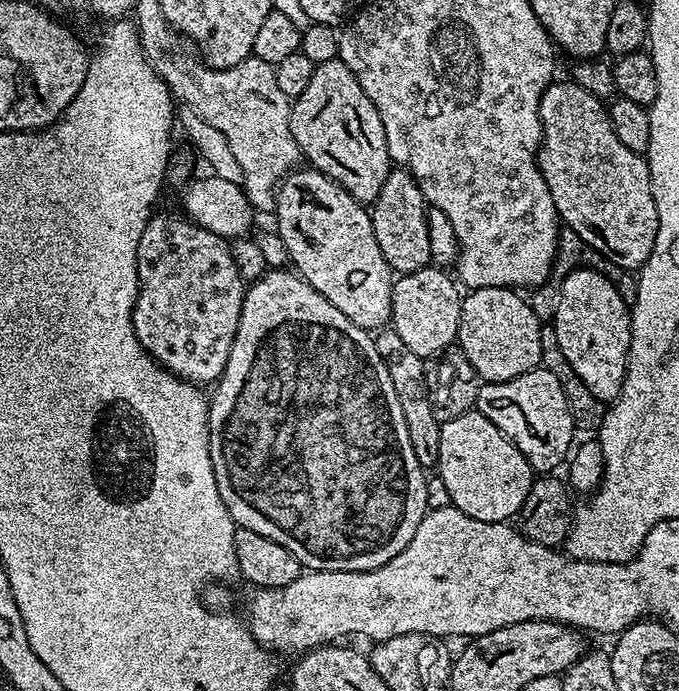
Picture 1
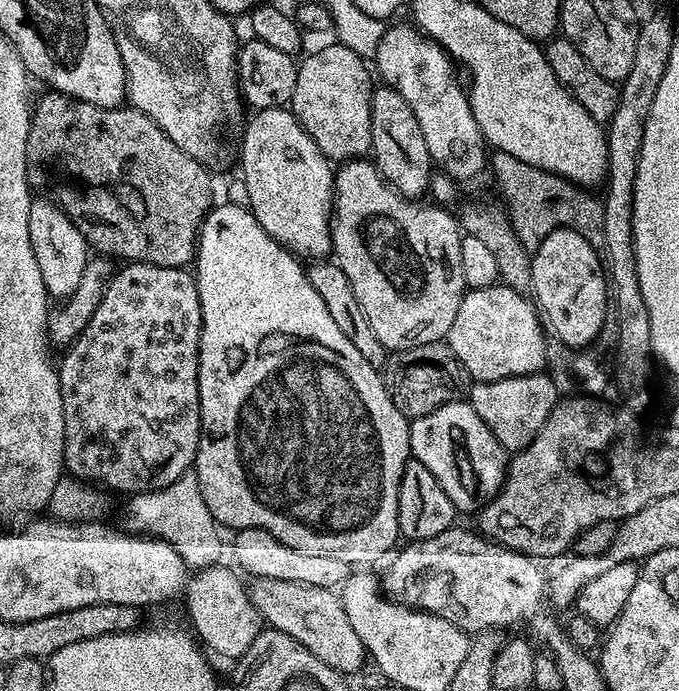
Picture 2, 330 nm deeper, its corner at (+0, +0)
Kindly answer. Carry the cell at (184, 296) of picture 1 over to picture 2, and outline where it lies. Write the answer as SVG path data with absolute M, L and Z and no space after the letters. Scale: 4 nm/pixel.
M128 262L124 269L117 271L104 286L104 293L98 302L98 310L90 318L79 336L67 345L65 354L58 360L62 406L64 407L64 466L75 479L99 483L105 489L133 494L156 491L170 486L182 473L193 467L196 451L200 445L200 387L198 386L198 366L200 365L200 331L202 330L202 306L198 296L196 277L187 267L171 268L153 264Z

